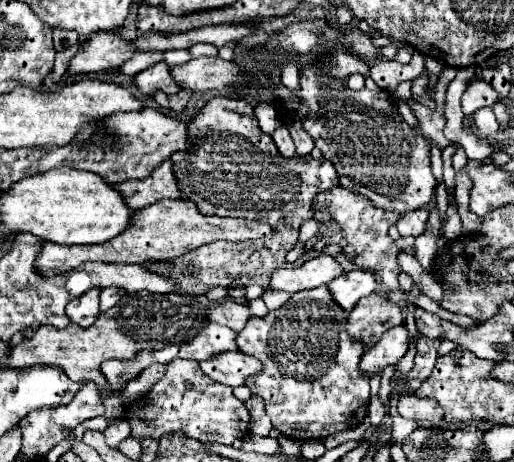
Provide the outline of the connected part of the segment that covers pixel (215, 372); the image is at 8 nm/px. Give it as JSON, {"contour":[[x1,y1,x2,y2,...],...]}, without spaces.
{"contour":[[226,351,224,355,216,355,204,363,198,363,200,369,212,377,218,383,224,383,228,387,240,387,246,383,248,377,260,373,264,369,264,365,252,357,252,355,244,355,242,351]]}

